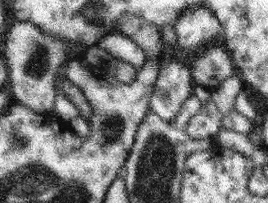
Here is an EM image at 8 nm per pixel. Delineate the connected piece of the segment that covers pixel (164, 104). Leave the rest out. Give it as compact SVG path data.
M176 59L162 63L149 108L162 120L172 122L184 101L193 94L193 78L190 68Z

